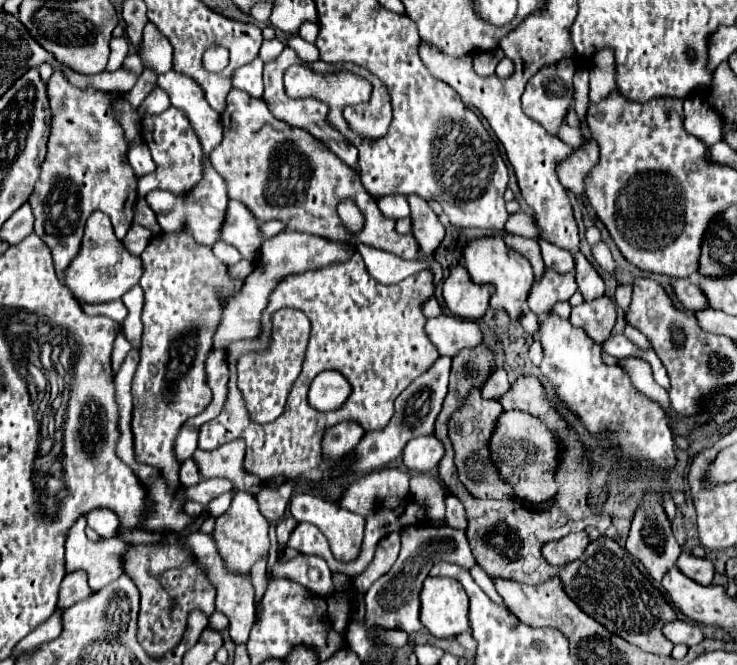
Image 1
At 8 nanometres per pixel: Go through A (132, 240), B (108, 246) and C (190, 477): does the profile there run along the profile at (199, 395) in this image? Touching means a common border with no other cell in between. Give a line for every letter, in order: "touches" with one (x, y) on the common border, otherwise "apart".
A: touches (146, 246)
B: touches (142, 269)
C: touches (178, 473)

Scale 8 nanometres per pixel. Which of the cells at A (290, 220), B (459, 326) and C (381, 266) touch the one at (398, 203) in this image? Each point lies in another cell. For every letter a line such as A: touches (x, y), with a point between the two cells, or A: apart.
A: touches (382, 212)
B: apart
C: apart

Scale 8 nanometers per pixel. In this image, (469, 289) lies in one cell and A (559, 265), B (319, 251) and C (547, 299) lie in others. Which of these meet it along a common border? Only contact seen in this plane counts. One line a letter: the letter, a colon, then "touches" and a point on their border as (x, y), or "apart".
A: apart
B: apart
C: apart

